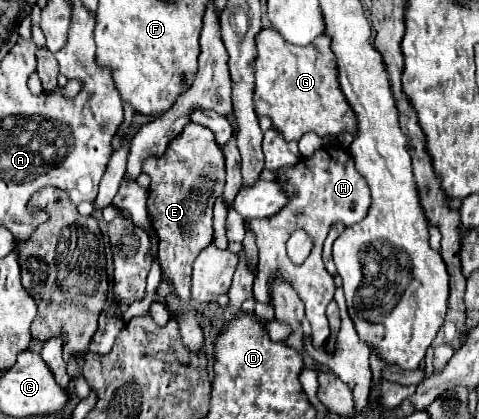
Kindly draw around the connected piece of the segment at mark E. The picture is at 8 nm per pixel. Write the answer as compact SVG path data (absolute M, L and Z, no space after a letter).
M186 124L158 158L142 162L142 172L152 178L148 188L148 214L158 234L162 280L170 280L180 300L190 300L192 262L212 244L212 206L224 188L224 156L214 134L200 124Z

